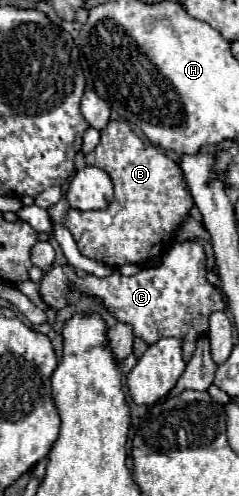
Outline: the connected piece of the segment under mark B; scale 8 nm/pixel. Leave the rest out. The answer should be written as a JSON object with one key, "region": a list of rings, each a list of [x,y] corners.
{"region":[[[110,121],[100,131],[100,143],[94,151],[86,153],[86,165],[96,166],[110,175],[114,183],[114,199],[106,209],[70,209],[66,213],[64,227],[72,233],[78,251],[112,269],[126,263],[140,265],[154,257],[162,257],[170,249],[176,231],[194,209],[180,167],[158,147],[144,143],[124,121]]]}

